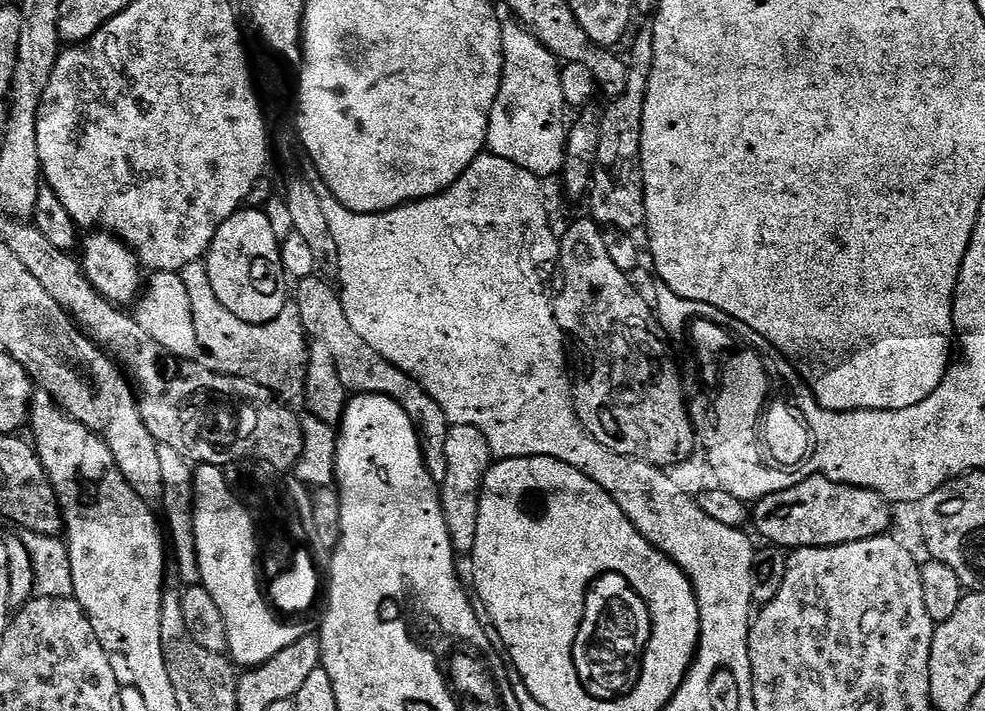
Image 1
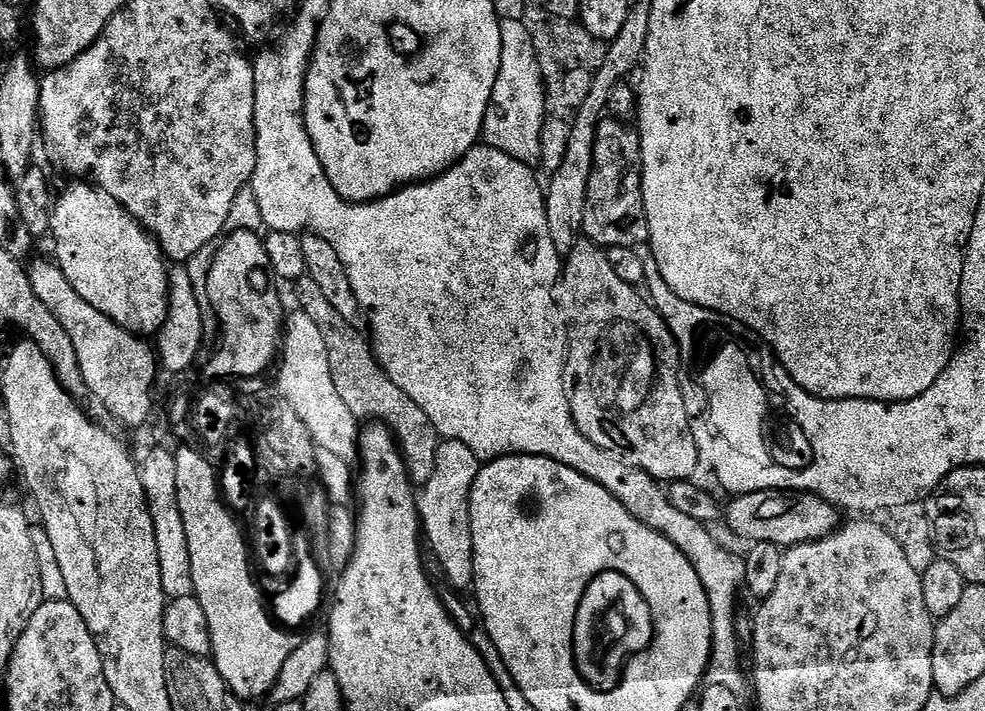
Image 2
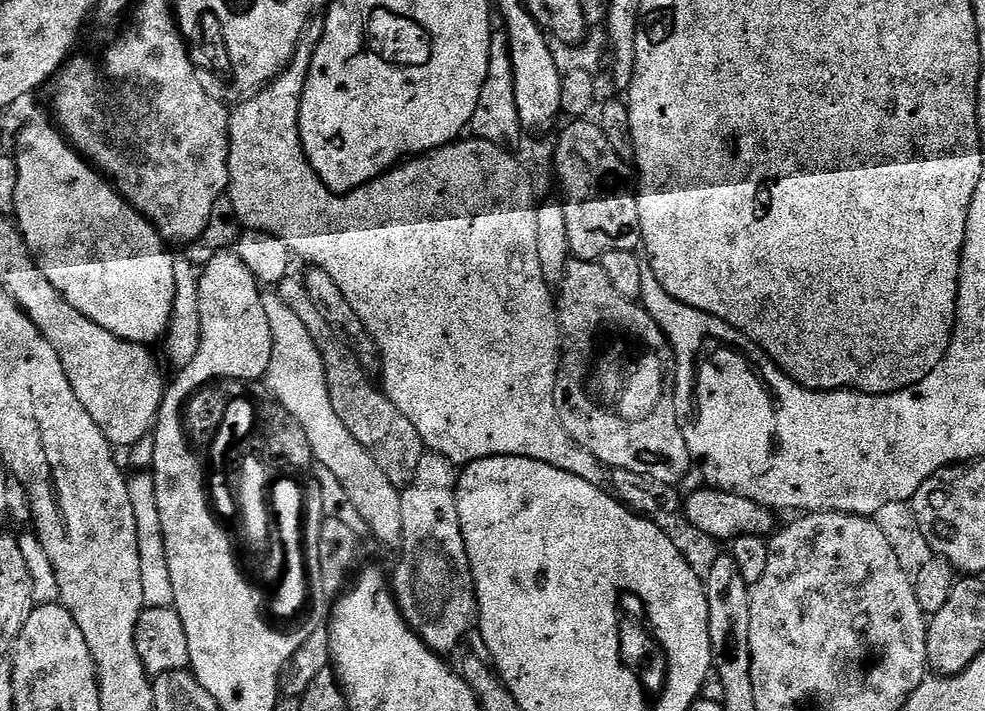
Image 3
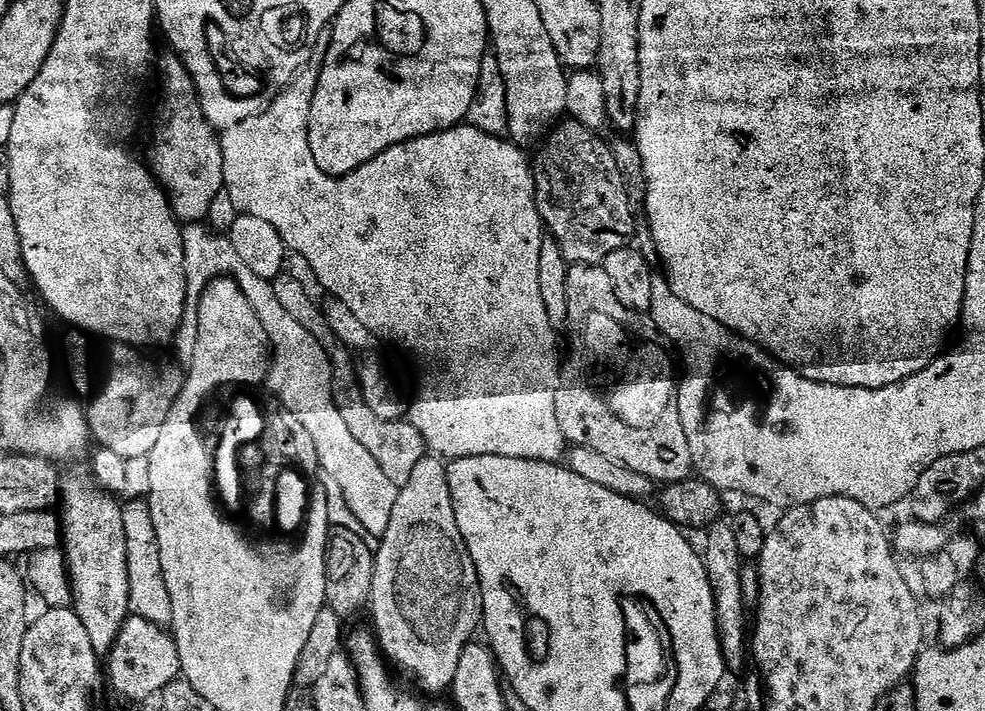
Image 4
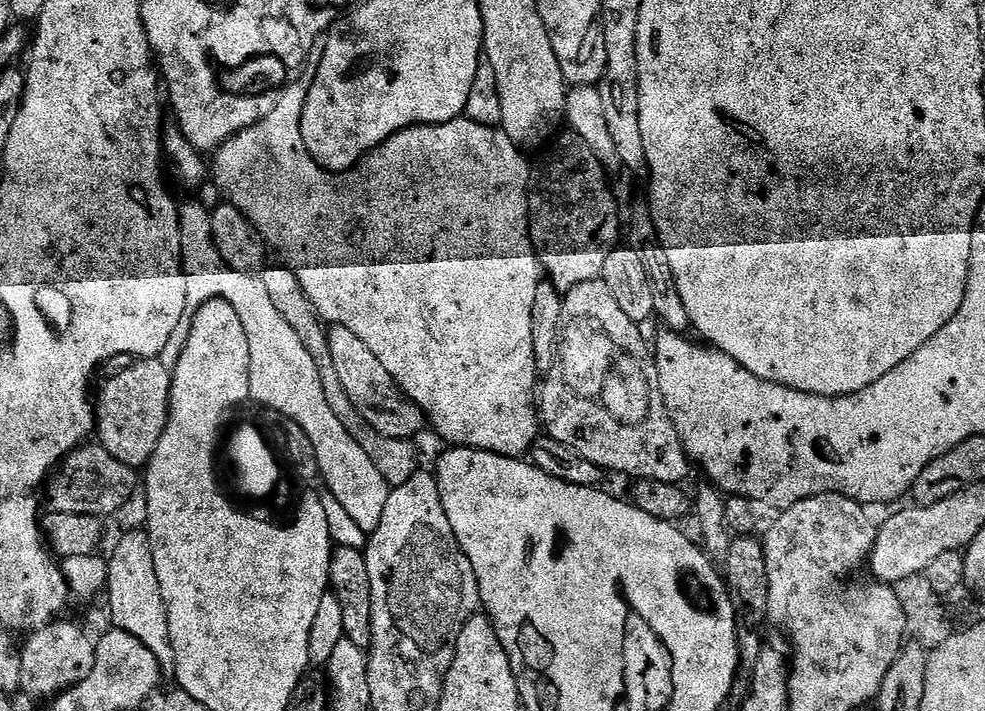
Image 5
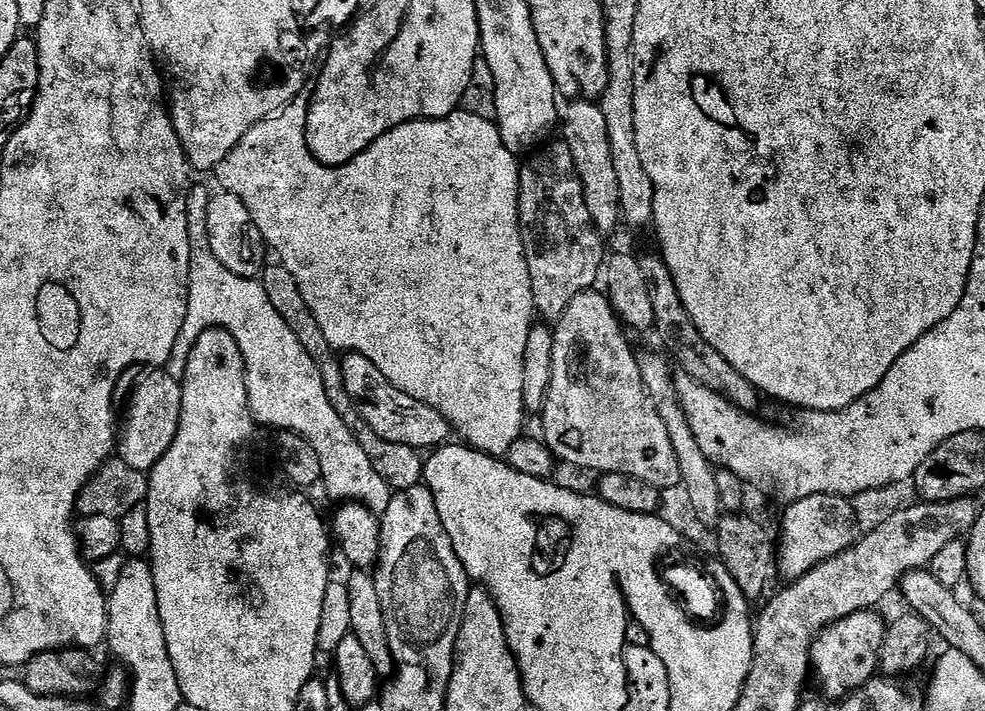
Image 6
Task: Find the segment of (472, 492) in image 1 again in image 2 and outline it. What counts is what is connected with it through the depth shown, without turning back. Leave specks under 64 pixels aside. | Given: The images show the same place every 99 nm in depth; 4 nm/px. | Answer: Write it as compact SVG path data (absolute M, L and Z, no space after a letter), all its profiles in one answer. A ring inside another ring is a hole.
M441 439L434 462L434 474L422 485L418 496L422 536L432 547L444 576L456 588L464 588L473 583L474 538L470 526L470 490L474 478L480 473L482 461L466 446L457 440Z

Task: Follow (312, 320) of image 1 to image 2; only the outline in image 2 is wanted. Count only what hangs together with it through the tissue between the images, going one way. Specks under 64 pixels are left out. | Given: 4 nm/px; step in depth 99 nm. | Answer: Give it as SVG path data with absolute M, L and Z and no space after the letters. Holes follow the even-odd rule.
M303 276L295 281L296 296L300 299L299 311L305 312L314 320L315 325L322 332L329 348L330 370L333 372L334 385L341 394L342 399L357 418L379 418L392 429L400 446L400 452L404 456L404 465L408 467L408 475L416 486L422 486L434 474L434 462L438 454L438 446L442 437L436 433L434 422L422 414L422 410L413 400L384 373L379 362L376 361L376 353L370 343L369 337L359 331L357 325L347 324L326 302L322 290L314 283L314 278Z

